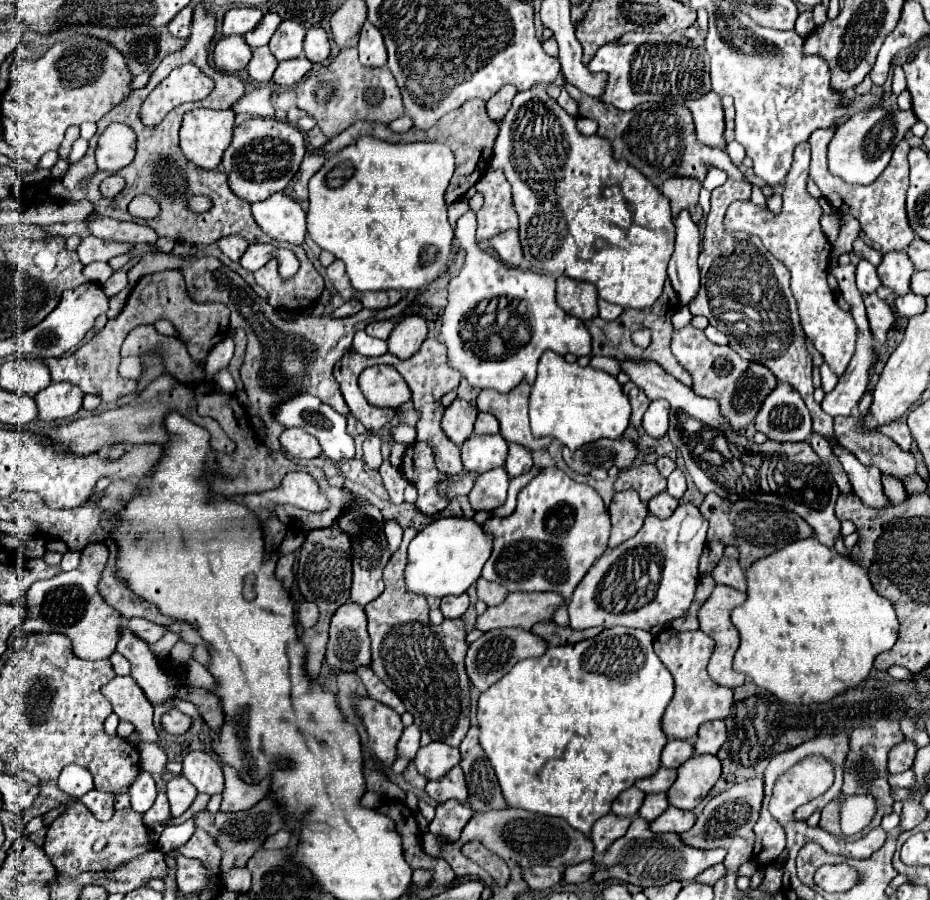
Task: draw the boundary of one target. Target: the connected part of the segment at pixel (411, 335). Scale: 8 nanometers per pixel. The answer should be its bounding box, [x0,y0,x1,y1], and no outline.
[388,316,426,360]

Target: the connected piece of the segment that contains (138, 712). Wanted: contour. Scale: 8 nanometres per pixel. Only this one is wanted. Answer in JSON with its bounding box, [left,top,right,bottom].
[102,676,158,742]

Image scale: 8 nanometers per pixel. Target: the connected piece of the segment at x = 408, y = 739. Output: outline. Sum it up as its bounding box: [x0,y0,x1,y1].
[392,724,420,774]

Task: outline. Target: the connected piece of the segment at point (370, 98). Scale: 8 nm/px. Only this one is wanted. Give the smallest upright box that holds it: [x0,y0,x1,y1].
[298,48,404,138]

